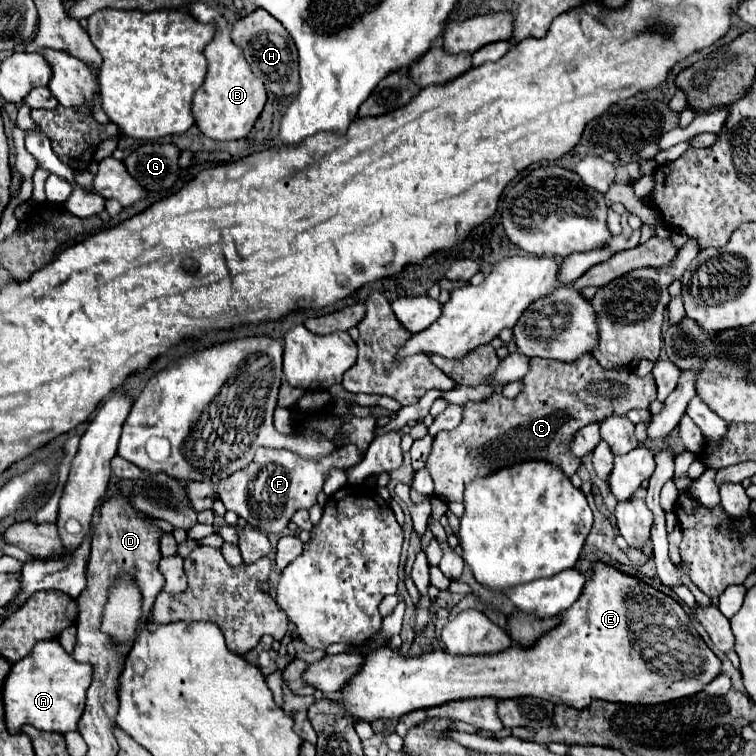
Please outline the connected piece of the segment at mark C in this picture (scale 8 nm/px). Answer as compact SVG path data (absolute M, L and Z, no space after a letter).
M583 354L569 364L531 358L523 390L515 398L493 392L485 400L467 402L461 424L455 430L435 436L425 464L435 484L435 496L443 502L463 502L467 484L477 476L489 476L501 468L529 460L555 464L563 474L573 476L581 460L573 458L567 448L577 430L613 414L623 416L633 408L649 408L655 398L655 380L651 374L639 378L633 372L603 370L593 354Z

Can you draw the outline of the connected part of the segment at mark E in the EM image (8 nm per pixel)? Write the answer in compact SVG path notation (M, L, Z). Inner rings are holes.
M595 562L591 576L587 578L581 596L571 608L561 612L561 622L545 632L535 644L519 646L511 644L507 650L483 656L455 656L447 650L425 652L421 656L403 656L393 646L381 646L365 654L365 660L351 676L351 680L339 690L341 698L333 700L353 718L361 722L375 720L399 720L401 716L419 708L433 708L453 700L467 698L545 698L555 704L567 704L571 708L587 708L593 700L623 702L623 704L661 704L683 696L697 694L721 672L721 660L709 650L703 638L697 634L691 618L675 598L645 584L643 580L621 572L605 562Z

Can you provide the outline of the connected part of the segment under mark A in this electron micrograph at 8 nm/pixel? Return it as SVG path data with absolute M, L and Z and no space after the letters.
M57 640L37 642L29 656L13 664L5 680L3 700L7 730L17 734L25 724L31 724L43 732L59 734L77 730L77 722L85 706L85 692L91 684L91 672L91 664L75 662Z

